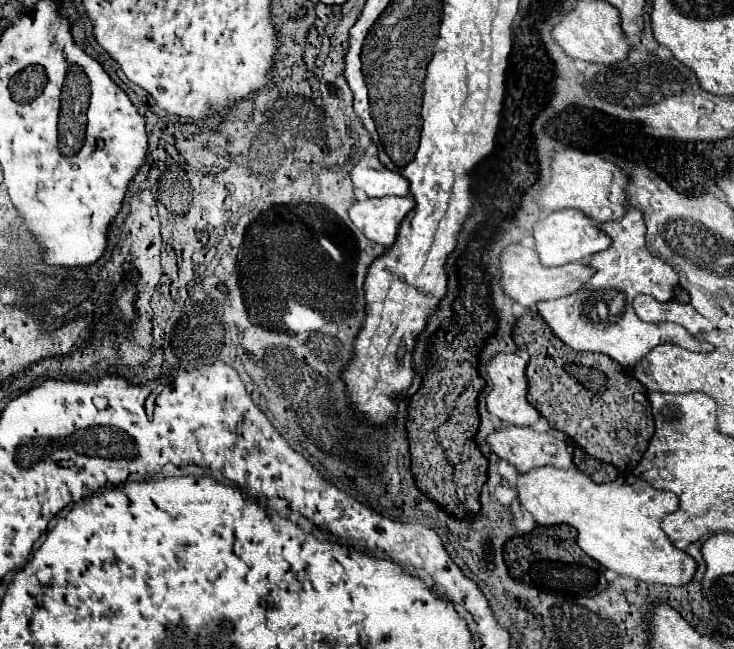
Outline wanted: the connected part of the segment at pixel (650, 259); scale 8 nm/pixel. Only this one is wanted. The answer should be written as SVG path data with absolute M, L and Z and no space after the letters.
M629 207L623 215L621 221L609 221L609 223L601 223L599 225L601 231L607 233L607 237L611 239L611 247L605 251L599 251L595 255L591 255L589 259L589 267L595 271L593 277L583 285L583 289L579 289L577 293L569 295L569 297L561 297L561 299L551 299L551 301L539 301L537 309L539 315L543 317L543 321L551 327L551 331L565 341L565 345L569 345L575 351L597 351L597 353L605 353L609 355L613 361L617 361L623 367L633 367L643 355L647 355L653 347L661 345L661 343L675 343L683 349L689 351L711 351L711 345L707 341L697 341L693 339L685 327L677 325L677 323L645 323L641 321L631 303L635 299L635 295L645 293L655 297L657 301L669 301L673 295L673 287L679 283L677 273L659 257L651 255L645 247L645 221L643 221L643 213L635 207Z

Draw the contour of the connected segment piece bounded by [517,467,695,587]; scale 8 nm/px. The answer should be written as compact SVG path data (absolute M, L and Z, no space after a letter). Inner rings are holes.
M537 467L519 473L519 503L533 515L541 527L567 523L577 529L577 545L605 569L659 585L687 585L695 573L695 561L681 549L675 549L661 529L665 513L677 509L675 493L657 491L647 481L633 475L621 475L613 483L595 483L575 467Z

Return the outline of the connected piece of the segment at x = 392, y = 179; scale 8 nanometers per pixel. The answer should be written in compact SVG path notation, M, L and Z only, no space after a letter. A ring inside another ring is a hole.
M367 153L351 169L349 177L351 177L353 185L357 189L365 191L369 197L407 195L407 191L409 191L409 183L401 175L385 169L377 157L367 155Z

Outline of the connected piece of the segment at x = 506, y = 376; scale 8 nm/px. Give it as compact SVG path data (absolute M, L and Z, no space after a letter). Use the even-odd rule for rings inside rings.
M497 353L487 365L485 365L485 371L487 371L487 377L491 379L493 387L487 395L487 411L491 415L497 415L505 425L533 425L541 415L539 411L529 405L527 401L527 379L525 379L525 367L527 367L527 361L519 355L519 353Z

